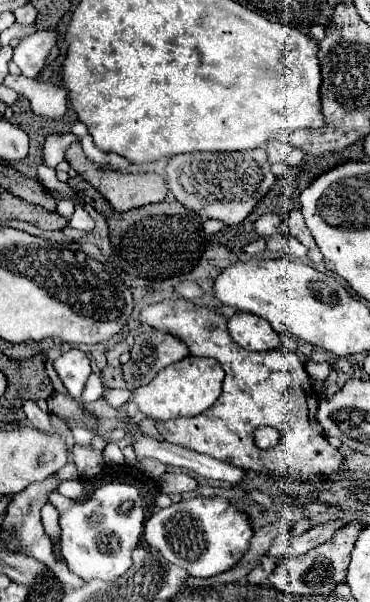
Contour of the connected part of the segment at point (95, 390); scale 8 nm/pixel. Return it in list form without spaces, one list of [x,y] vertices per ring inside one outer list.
[[[92,373],[88,377],[88,383],[86,383],[86,389],[82,393],[82,401],[84,403],[92,403],[96,399],[102,397],[102,377],[98,373]]]

